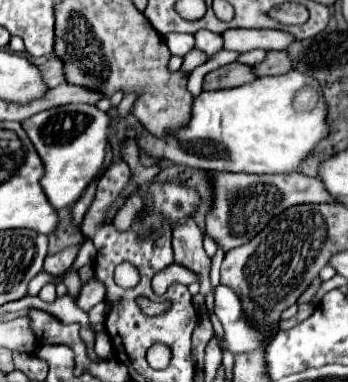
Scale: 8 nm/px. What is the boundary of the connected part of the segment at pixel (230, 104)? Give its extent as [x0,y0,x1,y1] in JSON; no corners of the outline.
[141,71,329,173]

